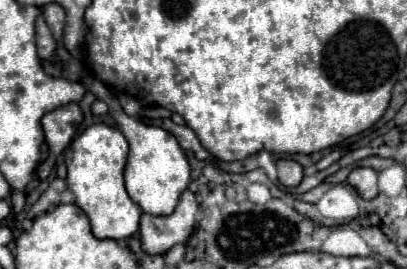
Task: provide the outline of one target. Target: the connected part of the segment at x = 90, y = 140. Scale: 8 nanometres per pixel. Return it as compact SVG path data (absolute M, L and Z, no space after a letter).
M108 124L88 126L72 144L66 148L68 166L68 188L76 196L76 204L88 214L92 232L98 238L130 238L138 230L142 210L134 204L124 188L124 168L128 158L128 142L124 134Z

